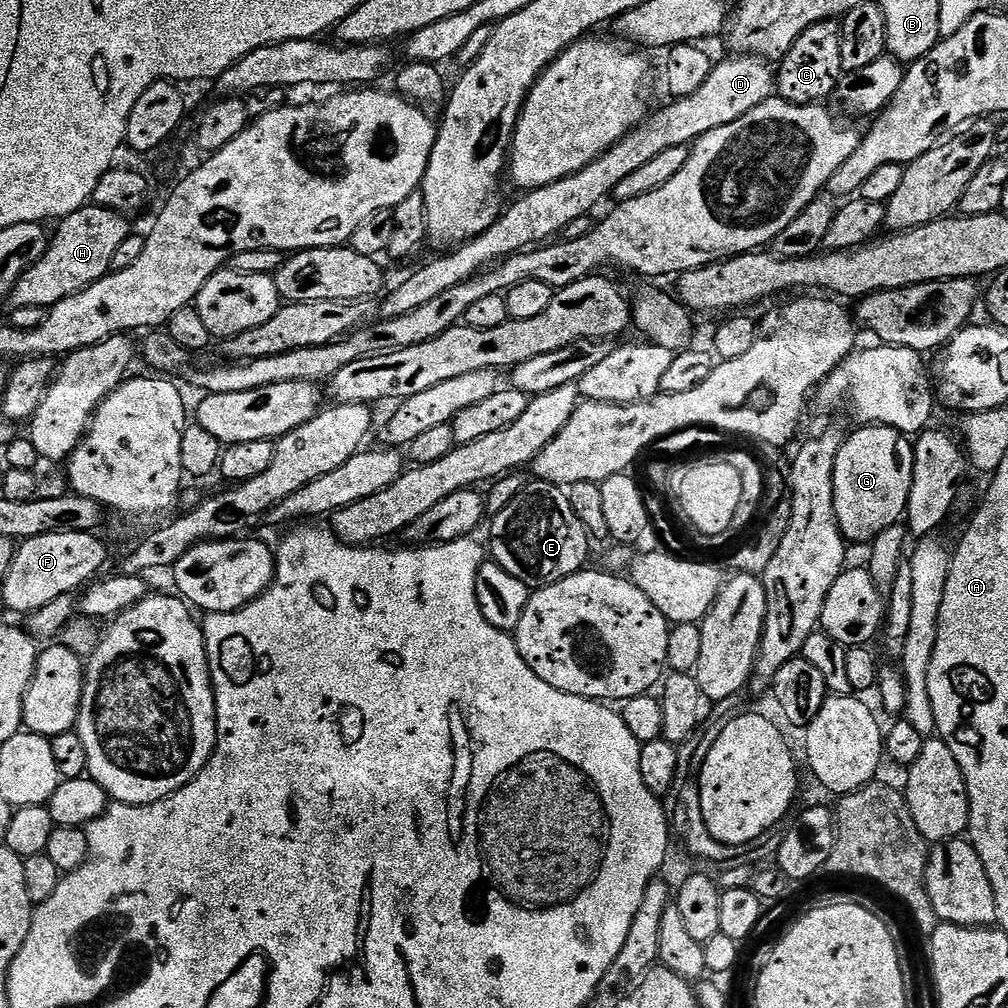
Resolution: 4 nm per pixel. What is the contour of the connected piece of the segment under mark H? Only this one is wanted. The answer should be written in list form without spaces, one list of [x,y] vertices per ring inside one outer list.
[[[92,202],[87,206],[72,212],[59,221],[54,228],[46,254],[37,264],[30,266],[18,278],[10,297],[12,308],[38,306],[51,308],[53,304],[62,302],[62,298],[70,298],[70,294],[89,288],[103,276],[112,271],[112,259],[118,251],[118,246],[126,242],[130,234],[129,217],[112,208],[101,208]]]

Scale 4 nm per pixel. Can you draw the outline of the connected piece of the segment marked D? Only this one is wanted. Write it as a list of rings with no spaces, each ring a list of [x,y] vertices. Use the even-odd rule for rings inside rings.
[[[736,54],[730,56],[730,59],[720,63],[715,63],[709,78],[694,92],[688,96],[673,99],[673,104],[647,117],[644,123],[637,128],[632,129],[627,135],[623,136],[609,152],[603,152],[602,155],[587,164],[582,170],[562,178],[558,182],[550,182],[541,188],[534,188],[523,193],[524,196],[517,204],[512,204],[503,209],[502,215],[492,223],[482,235],[476,236],[470,241],[465,241],[450,254],[446,254],[426,266],[418,269],[410,275],[384,302],[377,305],[377,317],[381,320],[386,318],[401,317],[402,314],[409,313],[410,310],[417,309],[418,306],[424,306],[426,302],[438,297],[445,290],[460,285],[468,281],[476,273],[483,271],[486,267],[497,263],[507,256],[520,251],[525,251],[535,244],[542,244],[551,238],[557,237],[563,233],[568,223],[574,222],[576,218],[595,213],[596,203],[604,200],[607,196],[611,197],[616,191],[618,182],[626,178],[626,174],[634,174],[638,166],[646,166],[650,158],[662,154],[662,150],[673,148],[674,146],[689,145],[698,140],[710,130],[718,129],[720,126],[729,125],[730,122],[737,121],[743,114],[749,113],[754,106],[771,99],[775,93],[775,71],[763,57],[754,54]]]

